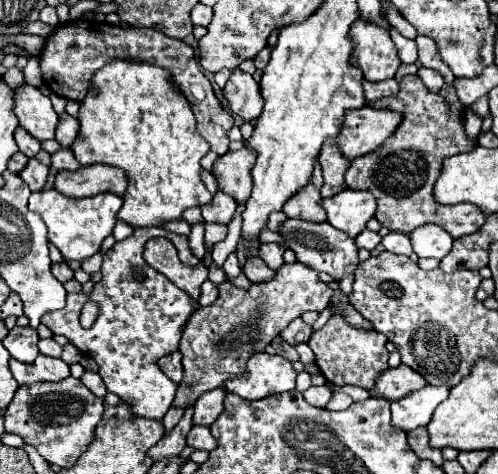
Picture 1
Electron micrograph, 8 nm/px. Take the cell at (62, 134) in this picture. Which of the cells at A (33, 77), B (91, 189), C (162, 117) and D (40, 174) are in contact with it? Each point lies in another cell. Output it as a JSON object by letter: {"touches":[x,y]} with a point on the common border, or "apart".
{"A":"apart","B":"apart","C":{"touches":[78,131]},"D":"apart"}

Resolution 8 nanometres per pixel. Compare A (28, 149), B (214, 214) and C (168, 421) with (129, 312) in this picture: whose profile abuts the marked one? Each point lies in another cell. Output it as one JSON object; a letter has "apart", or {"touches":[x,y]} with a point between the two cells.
{"A":"apart","B":"apart","C":{"touches":[165,413]}}

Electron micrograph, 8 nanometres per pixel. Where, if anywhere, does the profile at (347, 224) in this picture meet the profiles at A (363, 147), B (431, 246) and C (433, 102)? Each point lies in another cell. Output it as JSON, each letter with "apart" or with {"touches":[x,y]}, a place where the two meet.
{"A":"apart","B":"apart","C":{"touches":[366,191]}}

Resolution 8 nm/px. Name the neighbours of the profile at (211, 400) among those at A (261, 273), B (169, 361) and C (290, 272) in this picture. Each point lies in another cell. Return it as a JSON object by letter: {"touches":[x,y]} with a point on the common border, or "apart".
{"A":"apart","B":"apart","C":{"touches":[204,393]}}

